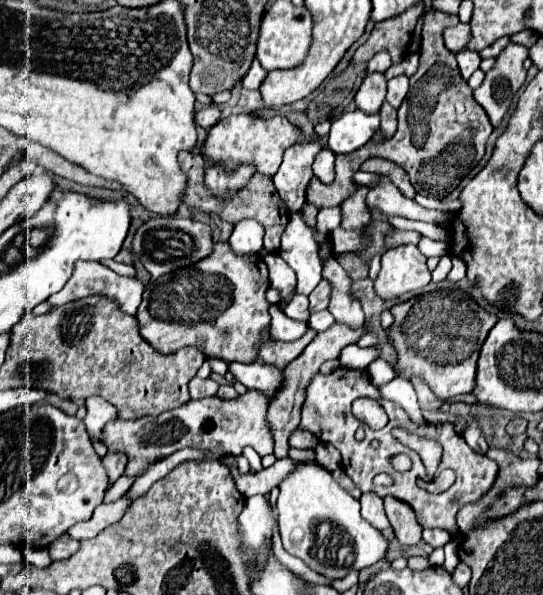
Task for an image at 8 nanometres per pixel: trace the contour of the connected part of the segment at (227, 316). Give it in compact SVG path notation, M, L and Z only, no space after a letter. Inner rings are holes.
M217 241L213 245L211 255L197 261L195 265L161 275L161 279L153 281L145 289L143 303L137 309L139 331L143 339L149 341L159 353L173 353L179 351L181 347L191 345L197 347L205 357L253 363L263 345L261 333L271 327L271 315L267 311L269 301L265 299L267 287L269 275L261 255L235 255L227 243Z

